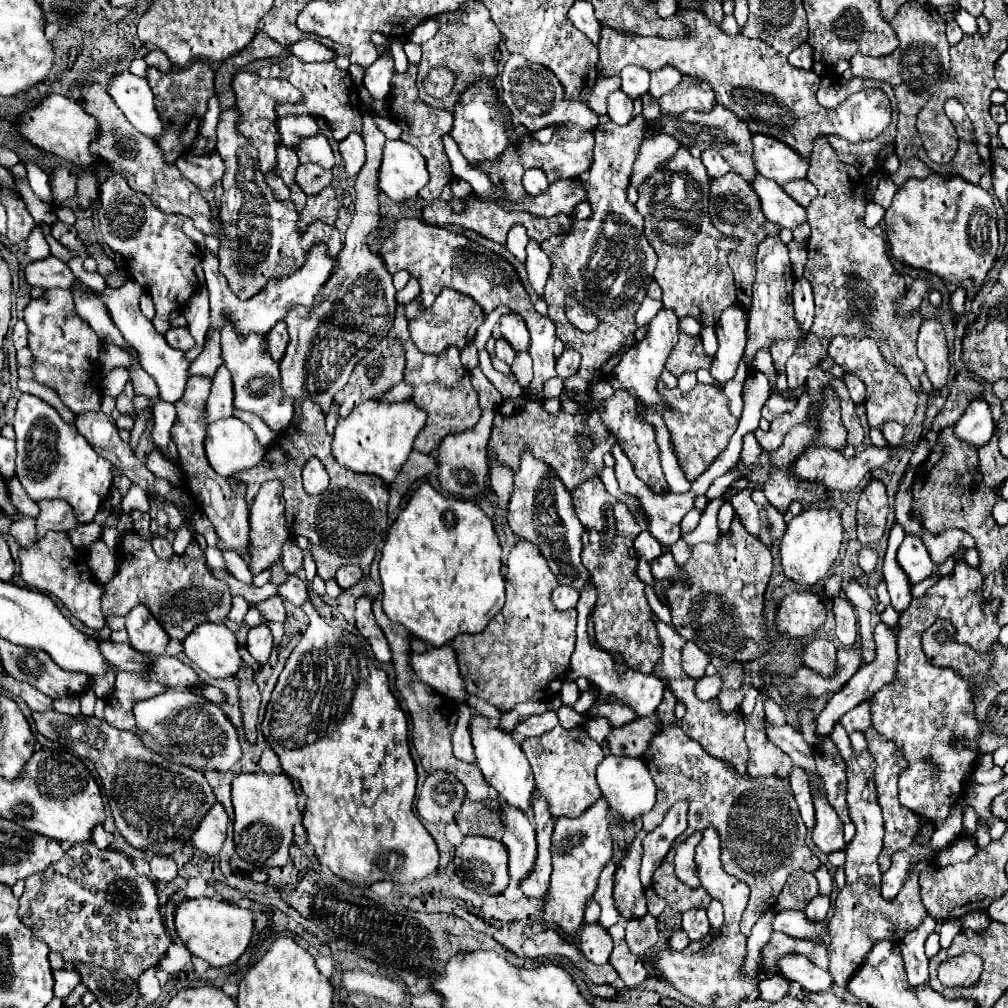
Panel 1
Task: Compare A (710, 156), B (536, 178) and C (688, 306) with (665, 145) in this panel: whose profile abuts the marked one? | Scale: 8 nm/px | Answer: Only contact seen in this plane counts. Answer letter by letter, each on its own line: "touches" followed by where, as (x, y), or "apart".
A: apart
B: apart
C: touches (660, 166)

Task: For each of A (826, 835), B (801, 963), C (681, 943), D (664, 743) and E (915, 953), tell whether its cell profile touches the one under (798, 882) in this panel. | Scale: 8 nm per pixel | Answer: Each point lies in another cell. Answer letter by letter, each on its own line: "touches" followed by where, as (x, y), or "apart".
A: apart
B: apart
C: apart
D: touches (786, 880)
E: apart

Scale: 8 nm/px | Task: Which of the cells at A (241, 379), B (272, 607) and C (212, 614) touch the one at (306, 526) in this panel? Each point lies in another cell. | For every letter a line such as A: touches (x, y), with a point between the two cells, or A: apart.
A: touches (290, 418)
B: apart
C: apart

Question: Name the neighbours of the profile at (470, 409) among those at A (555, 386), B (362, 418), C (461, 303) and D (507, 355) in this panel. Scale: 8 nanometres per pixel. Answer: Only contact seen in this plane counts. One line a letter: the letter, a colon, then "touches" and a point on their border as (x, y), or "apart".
A: apart
B: touches (425, 421)
C: touches (426, 352)
D: apart

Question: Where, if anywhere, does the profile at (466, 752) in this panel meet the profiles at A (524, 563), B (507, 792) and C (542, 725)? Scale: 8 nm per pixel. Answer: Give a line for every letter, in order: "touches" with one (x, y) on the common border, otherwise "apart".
A: touches (469, 707)
B: touches (471, 738)
C: apart

